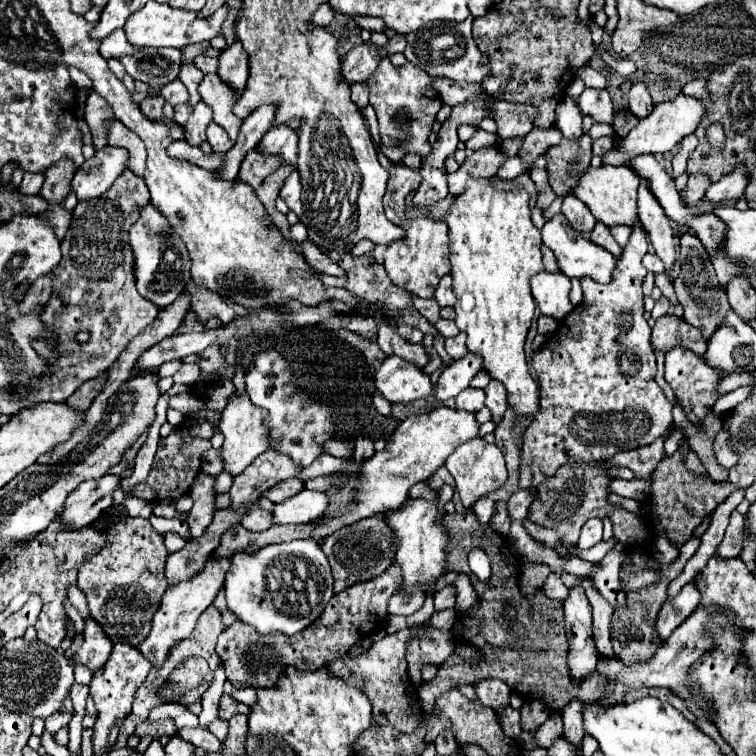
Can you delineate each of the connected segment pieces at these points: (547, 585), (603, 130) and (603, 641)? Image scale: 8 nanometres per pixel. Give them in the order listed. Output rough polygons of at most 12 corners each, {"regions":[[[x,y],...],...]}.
{"regions":[[[551,572],[541,589],[549,598],[566,600],[569,590]],[[594,123],[588,133],[592,139],[614,137],[616,129],[606,123]],[[582,581],[592,603],[594,639],[600,655],[612,657],[610,621],[614,607]]]}

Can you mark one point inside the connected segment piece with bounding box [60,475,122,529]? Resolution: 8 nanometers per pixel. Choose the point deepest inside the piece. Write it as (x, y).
(85, 504)

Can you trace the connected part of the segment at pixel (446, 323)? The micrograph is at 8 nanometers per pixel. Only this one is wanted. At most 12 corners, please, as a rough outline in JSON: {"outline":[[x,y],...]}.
{"outline":[[440,319],[436,327],[444,337],[460,333],[450,319]]}

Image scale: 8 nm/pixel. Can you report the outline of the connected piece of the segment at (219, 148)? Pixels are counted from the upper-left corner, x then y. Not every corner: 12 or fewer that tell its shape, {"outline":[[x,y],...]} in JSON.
{"outline":[[210,123],[208,143],[212,151],[226,153],[234,145],[218,123]]}

